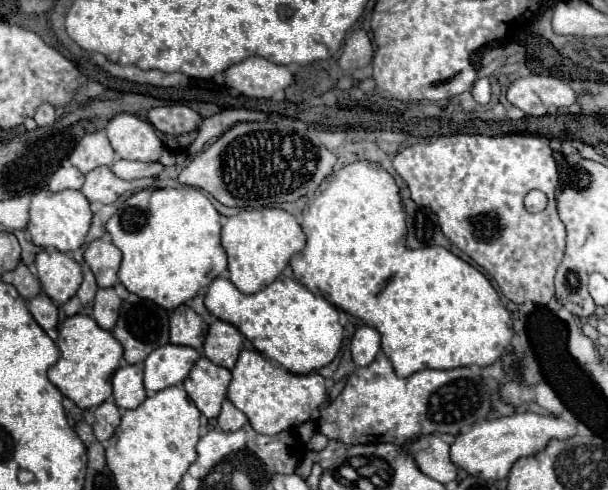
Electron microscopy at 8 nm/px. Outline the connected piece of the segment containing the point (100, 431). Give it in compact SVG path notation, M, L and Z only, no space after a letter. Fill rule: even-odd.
M104 401L94 409L96 423L92 425L94 435L98 441L108 441L114 433L114 429L120 425L120 409L114 405L114 401Z

